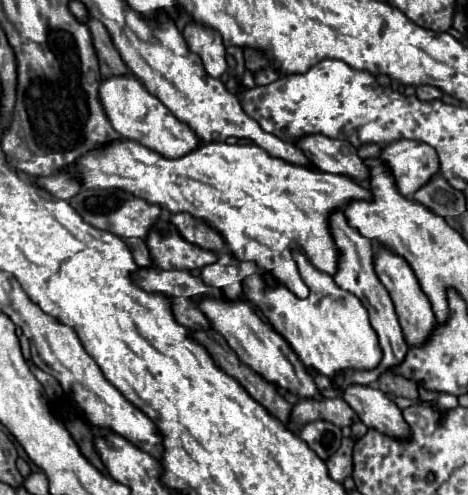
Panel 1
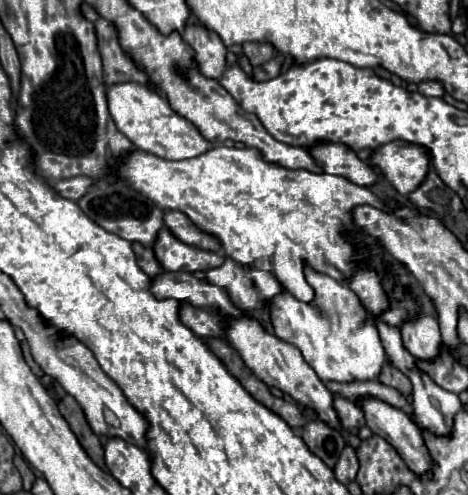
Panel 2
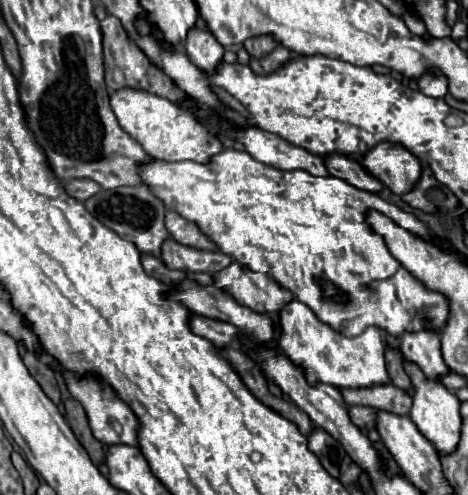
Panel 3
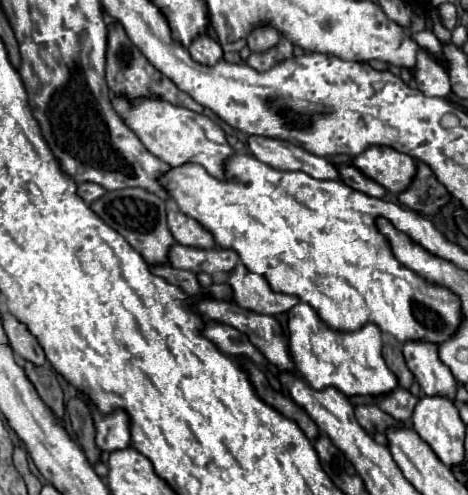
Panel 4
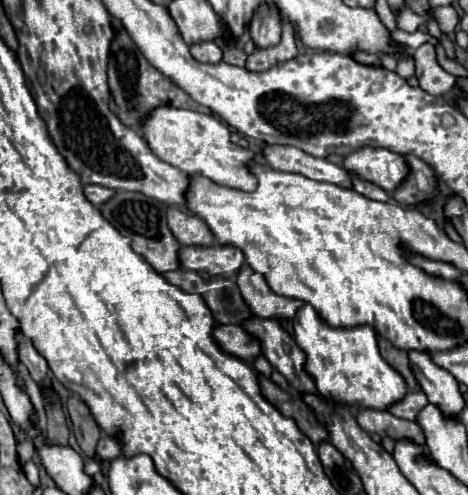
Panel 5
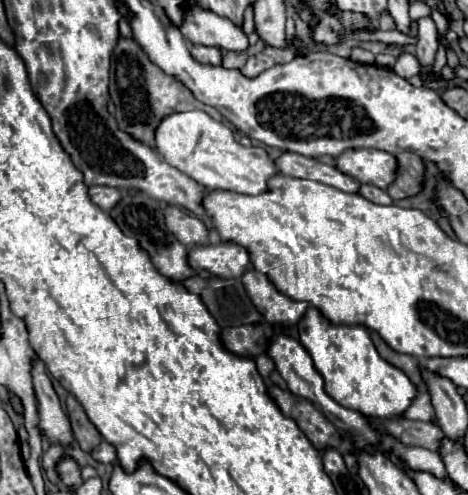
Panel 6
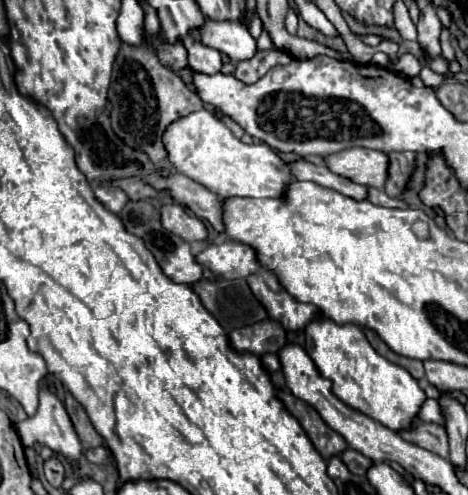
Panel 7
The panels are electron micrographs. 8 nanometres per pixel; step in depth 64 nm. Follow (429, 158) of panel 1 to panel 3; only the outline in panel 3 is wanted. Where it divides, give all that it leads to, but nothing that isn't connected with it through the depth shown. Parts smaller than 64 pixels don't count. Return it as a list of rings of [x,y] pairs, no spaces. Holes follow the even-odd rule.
[[[394,142],[374,146],[370,152],[366,152],[362,164],[368,168],[368,172],[372,172],[372,176],[400,196],[410,192],[422,174],[420,160],[408,148]]]

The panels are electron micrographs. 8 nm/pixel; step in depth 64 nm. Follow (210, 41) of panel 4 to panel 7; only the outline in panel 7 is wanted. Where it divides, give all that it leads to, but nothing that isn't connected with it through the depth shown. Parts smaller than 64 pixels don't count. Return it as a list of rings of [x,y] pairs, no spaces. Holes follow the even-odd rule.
[[[196,40],[188,42],[188,58],[190,58],[190,66],[196,72],[204,72],[204,74],[212,74],[212,72],[220,72],[222,68],[222,54],[214,48],[208,48],[204,44],[196,44]]]

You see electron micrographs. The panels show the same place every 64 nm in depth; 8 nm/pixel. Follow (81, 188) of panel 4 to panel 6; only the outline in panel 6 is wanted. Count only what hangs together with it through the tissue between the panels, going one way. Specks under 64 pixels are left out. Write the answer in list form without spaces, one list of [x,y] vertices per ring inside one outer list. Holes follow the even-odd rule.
[[[90,186],[88,196],[96,206],[100,206],[102,210],[108,212],[116,206],[116,200],[120,200],[120,190],[108,188],[108,186]]]

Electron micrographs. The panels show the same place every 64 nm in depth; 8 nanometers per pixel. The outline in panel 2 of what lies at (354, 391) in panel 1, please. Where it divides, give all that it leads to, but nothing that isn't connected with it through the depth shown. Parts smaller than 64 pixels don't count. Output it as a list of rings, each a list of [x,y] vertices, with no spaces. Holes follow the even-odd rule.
[[[358,396],[354,402],[356,402],[356,406],[362,408],[364,418],[366,418],[366,426],[374,434],[378,434],[384,440],[388,440],[400,452],[400,456],[404,456],[404,462],[408,464],[408,468],[412,468],[412,472],[428,474],[428,476],[432,474],[432,462],[428,460],[428,450],[424,448],[424,440],[420,436],[420,430],[418,430],[418,426],[410,420],[410,416],[404,410],[394,408],[388,402],[378,400],[374,396]]]

